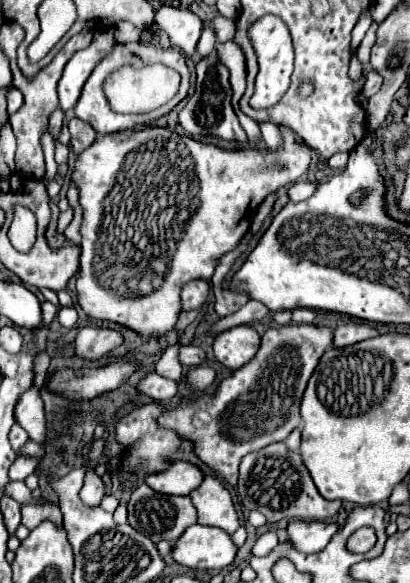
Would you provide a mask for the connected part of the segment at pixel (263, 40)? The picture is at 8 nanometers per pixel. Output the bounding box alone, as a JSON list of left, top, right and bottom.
[248,16,294,110]

